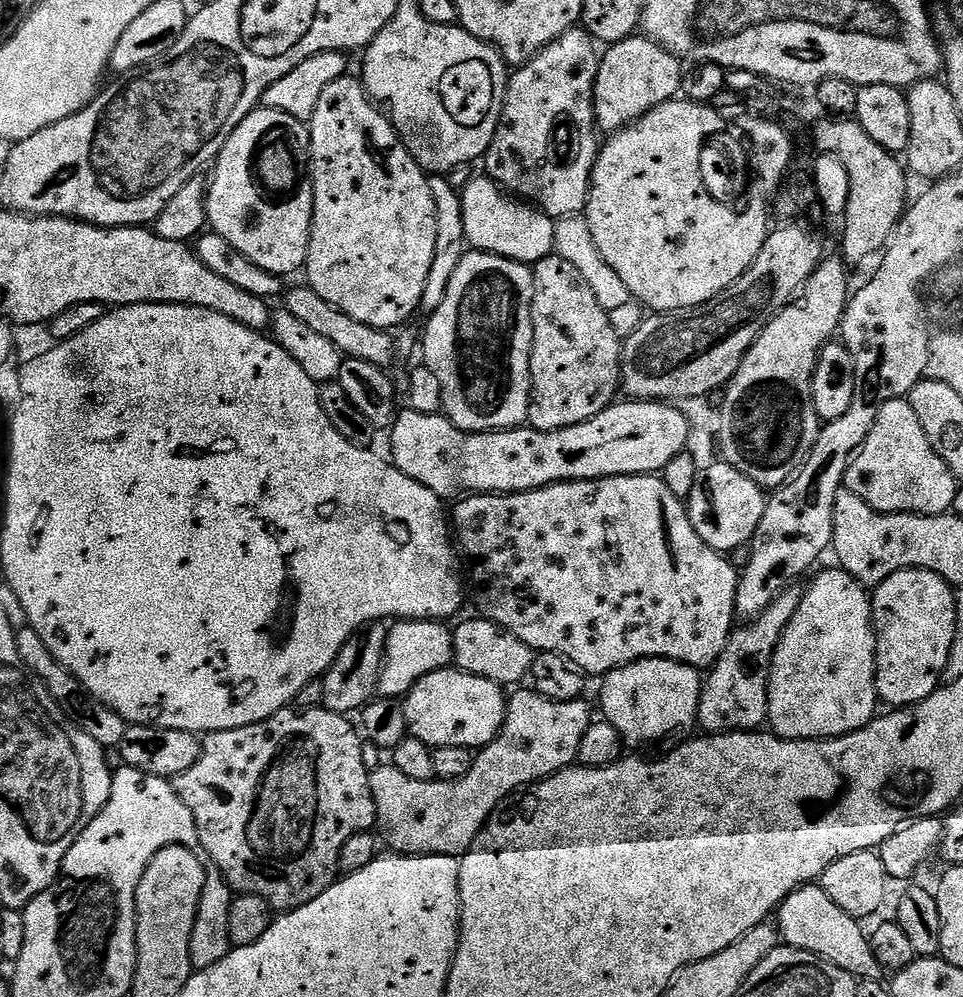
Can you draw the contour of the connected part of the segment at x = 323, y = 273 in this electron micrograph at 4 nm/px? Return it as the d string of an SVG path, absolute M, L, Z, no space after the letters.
M345 74L336 82L330 82L330 86L322 90L322 98L318 98L318 106L314 106L314 114L310 121L310 179L312 181L312 233L308 243L307 287L314 289L318 298L330 302L330 306L342 310L342 314L350 314L354 322L362 322L366 326L385 330L396 330L407 325L409 323L407 320L412 315L417 315L422 302L422 290L426 290L426 278L434 262L434 238L438 238L434 194L430 194L429 173L420 168L418 162L414 162L414 158L400 141L392 121L377 107L364 89L363 83L357 77L355 80L352 74Z

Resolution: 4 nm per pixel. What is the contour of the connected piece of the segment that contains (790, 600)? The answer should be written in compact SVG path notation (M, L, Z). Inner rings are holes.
M796 586L786 589L755 620L740 626L744 628L737 627L726 642L726 650L722 650L718 662L707 669L700 690L698 717L699 727L705 733L746 732L759 729L767 721L768 674L776 644L800 605L802 592L798 589Z

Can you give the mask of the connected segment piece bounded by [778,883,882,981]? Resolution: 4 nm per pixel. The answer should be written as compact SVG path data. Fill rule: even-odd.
M815 883L805 884L803 888L790 893L780 903L779 916L780 939L787 947L821 956L823 960L849 972L857 981L881 979L880 963L878 958L874 958L871 939L860 929L863 928L861 921L846 914L846 910L841 910L839 906L834 906L834 902L830 902L830 894L826 894Z

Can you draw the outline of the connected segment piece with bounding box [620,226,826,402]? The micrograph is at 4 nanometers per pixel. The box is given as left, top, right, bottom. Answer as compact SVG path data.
M780 226L777 230L769 231L766 242L762 246L762 250L758 254L758 258L754 258L754 262L742 274L742 278L738 278L726 290L722 290L722 294L718 294L714 298L710 298L705 304L699 304L697 308L683 308L677 312L658 312L648 314L641 319L640 325L630 333L629 336L623 337L622 347L620 349L620 388L625 397L634 400L650 400L653 402L679 402L681 400L692 399L695 396L707 397L708 392L723 389L728 381L732 379L732 375L738 370L738 366L742 362L742 358L750 350L750 346L754 346L754 342L758 338L758 334L762 334L762 330L780 311L788 307L797 299L798 293L803 289L811 274L824 260L826 251L806 229L800 228L804 226Z

